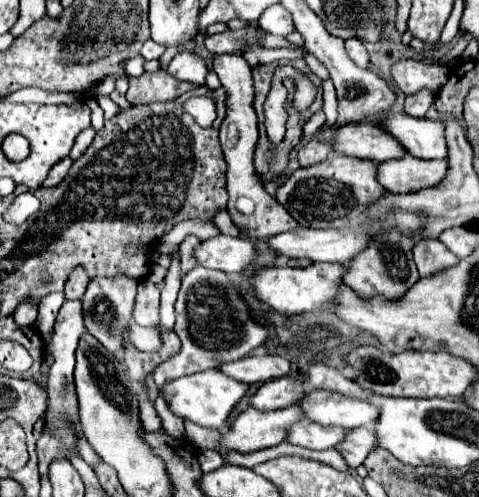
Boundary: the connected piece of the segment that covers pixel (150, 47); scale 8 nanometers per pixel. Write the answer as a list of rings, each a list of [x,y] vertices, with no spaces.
[[[147,40],[145,44],[143,44],[143,48],[141,48],[141,56],[145,58],[145,60],[155,60],[157,56],[161,56],[163,54],[163,46],[161,44],[155,44],[153,40]]]

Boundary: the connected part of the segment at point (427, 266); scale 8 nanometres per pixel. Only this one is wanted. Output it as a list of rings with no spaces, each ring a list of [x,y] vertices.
[[[437,238],[419,240],[413,248],[413,258],[415,258],[421,278],[447,270],[459,262],[459,258],[453,252],[449,252],[445,244],[441,244]]]

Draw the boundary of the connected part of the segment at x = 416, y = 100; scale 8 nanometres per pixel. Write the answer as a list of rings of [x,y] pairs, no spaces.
[[[421,90],[421,92],[415,92],[411,96],[405,98],[405,112],[409,116],[415,116],[415,118],[425,118],[429,106],[433,104],[435,100],[435,92],[431,90]]]

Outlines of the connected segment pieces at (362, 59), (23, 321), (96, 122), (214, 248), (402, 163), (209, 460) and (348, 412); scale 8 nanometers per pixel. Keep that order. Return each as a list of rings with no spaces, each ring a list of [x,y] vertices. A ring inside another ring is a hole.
[[[355,38],[347,40],[345,48],[347,48],[347,54],[351,56],[351,60],[355,60],[361,68],[369,68],[369,52],[365,50],[365,46],[359,40],[355,40]]]
[[[21,304],[21,308],[17,308],[17,312],[13,314],[15,322],[19,324],[19,328],[25,328],[25,326],[33,326],[35,318],[37,318],[37,308],[33,304]]]
[[[93,98],[86,100],[87,106],[91,109],[91,125],[97,132],[104,126],[104,112],[98,105],[97,101]]]
[[[219,234],[211,240],[201,242],[195,248],[193,256],[199,266],[221,272],[241,272],[253,262],[255,248],[245,236],[233,238]]]
[[[403,156],[377,164],[377,180],[387,192],[407,194],[427,186],[435,186],[447,172],[445,160],[421,160]]]
[[[203,450],[203,452],[199,452],[199,464],[201,464],[203,472],[211,472],[211,470],[223,466],[223,456],[215,450]]]
[[[311,390],[299,400],[303,414],[323,426],[339,426],[345,430],[365,426],[375,428],[377,408],[365,400],[349,400],[349,396],[337,396],[335,392]]]

